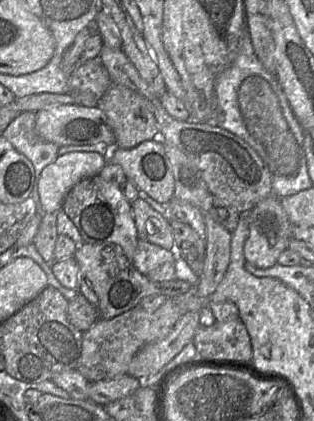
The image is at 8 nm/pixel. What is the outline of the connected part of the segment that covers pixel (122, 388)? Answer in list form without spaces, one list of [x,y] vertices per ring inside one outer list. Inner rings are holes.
[[[127,374],[110,380],[89,382],[88,399],[98,405],[107,404],[134,393],[141,381]]]

